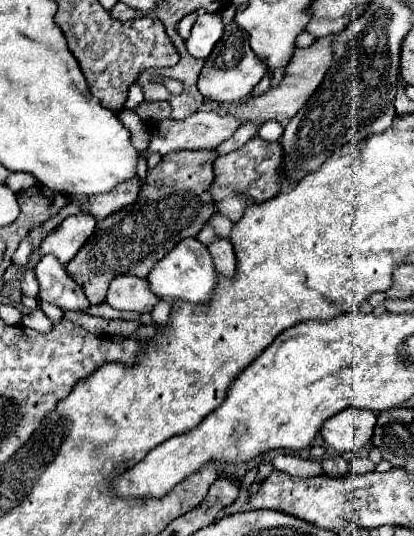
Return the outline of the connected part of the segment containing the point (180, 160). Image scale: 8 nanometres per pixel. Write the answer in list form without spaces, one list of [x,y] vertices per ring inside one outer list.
[[[215,149],[205,151],[175,151],[161,159],[161,163],[147,173],[147,185],[139,191],[135,205],[97,221],[95,233],[73,261],[67,263],[67,273],[85,291],[91,305],[105,299],[107,287],[117,275],[145,277],[151,267],[165,257],[181,239],[197,237],[205,223],[215,213],[211,185],[215,179],[213,163]]]

